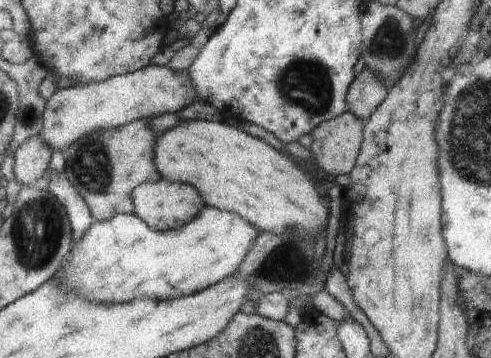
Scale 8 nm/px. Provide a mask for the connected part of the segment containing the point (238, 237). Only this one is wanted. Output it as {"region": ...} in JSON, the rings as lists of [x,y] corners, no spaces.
{"region":[[[206,204],[203,208],[198,219],[194,219],[191,223],[182,224],[178,230],[171,231],[158,231],[151,229],[141,217],[135,214],[120,213],[114,215],[110,220],[97,221],[91,226],[91,229],[81,239],[74,242],[74,248],[64,268],[58,273],[62,284],[66,287],[67,291],[76,293],[81,297],[86,297],[90,302],[98,304],[116,304],[116,303],[131,303],[138,299],[151,299],[151,300],[170,300],[179,299],[188,295],[195,295],[196,293],[205,291],[208,287],[213,287],[215,284],[221,283],[224,279],[231,278],[239,267],[239,264],[249,255],[250,249],[254,247],[254,241],[257,239],[257,230],[247,224],[245,220],[239,220],[239,216],[227,214],[227,212],[219,212]]]}

